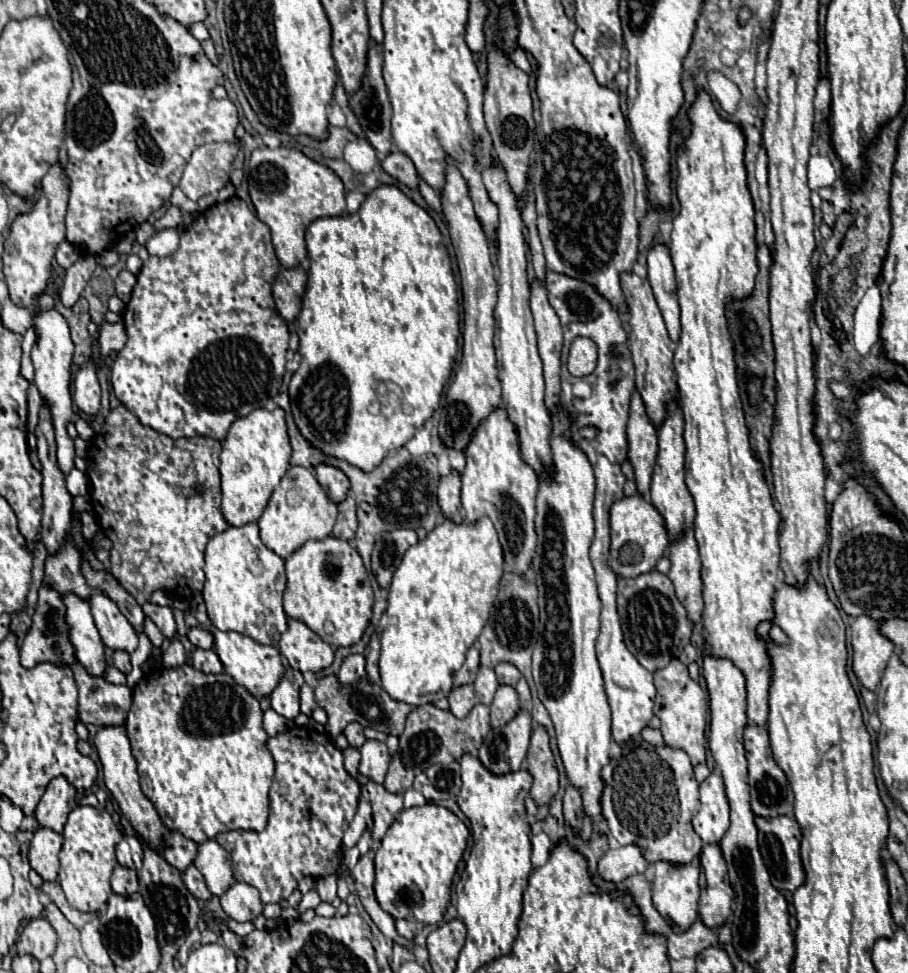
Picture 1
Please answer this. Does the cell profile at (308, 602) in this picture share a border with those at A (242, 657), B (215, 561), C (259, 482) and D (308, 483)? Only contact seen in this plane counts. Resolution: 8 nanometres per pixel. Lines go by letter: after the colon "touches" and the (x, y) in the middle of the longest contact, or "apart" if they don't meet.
A: apart
B: touches (284, 589)
C: apart
D: touches (306, 542)

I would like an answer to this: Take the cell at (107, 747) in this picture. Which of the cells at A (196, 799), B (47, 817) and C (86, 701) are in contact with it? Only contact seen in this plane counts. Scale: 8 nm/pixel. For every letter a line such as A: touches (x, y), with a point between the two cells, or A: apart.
A: touches (139, 780)
B: apart
C: touches (111, 726)

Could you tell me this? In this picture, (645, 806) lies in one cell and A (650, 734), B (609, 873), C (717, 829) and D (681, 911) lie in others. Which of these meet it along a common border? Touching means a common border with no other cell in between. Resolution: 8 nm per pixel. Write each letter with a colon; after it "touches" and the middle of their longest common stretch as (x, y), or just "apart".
A: touches (654, 746)
B: touches (642, 855)
C: touches (695, 814)
D: touches (673, 865)

